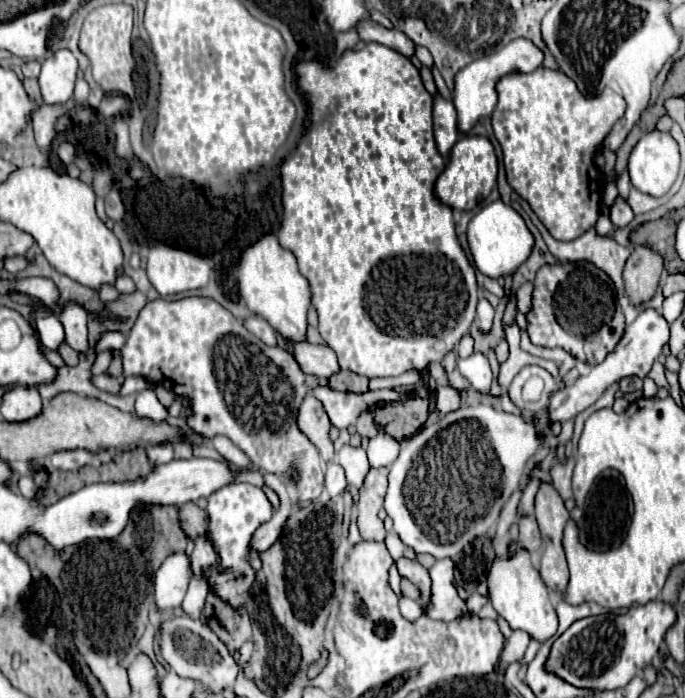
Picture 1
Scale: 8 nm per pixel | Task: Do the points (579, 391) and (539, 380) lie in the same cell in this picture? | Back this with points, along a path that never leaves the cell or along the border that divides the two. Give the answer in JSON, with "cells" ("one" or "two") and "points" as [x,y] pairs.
{"cells":"two","points":[[537,416],[542,410],[547,409],[547,405],[550,403],[551,395],[554,395],[554,392],[557,392],[559,389],[561,389],[562,384]]}

